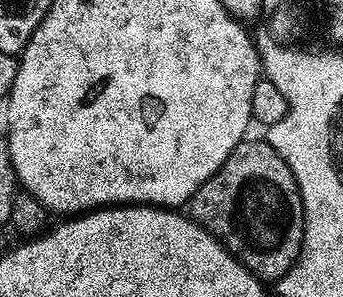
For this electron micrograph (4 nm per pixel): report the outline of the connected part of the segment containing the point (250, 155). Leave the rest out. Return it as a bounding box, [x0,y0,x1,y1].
[189,139,303,281]

